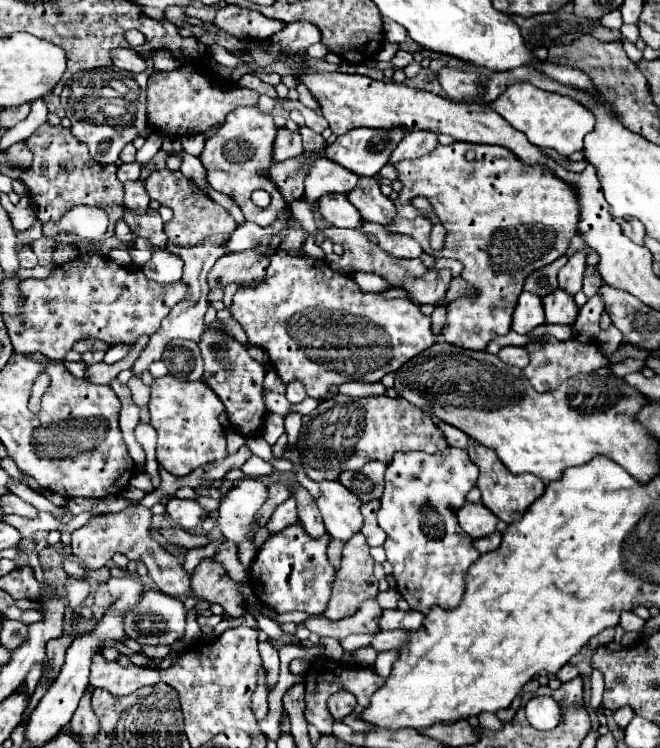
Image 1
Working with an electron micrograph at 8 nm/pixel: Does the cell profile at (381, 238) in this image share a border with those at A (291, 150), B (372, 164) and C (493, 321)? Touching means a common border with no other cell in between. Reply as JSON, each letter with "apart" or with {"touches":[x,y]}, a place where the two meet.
{"A":"apart","B":"apart","C":{"touches":[406,235]}}

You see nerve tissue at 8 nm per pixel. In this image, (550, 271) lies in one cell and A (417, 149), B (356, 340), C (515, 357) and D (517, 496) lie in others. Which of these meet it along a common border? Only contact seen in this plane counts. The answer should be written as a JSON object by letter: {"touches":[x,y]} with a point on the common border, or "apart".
{"A":"apart","B":"apart","C":"apart","D":"apart"}

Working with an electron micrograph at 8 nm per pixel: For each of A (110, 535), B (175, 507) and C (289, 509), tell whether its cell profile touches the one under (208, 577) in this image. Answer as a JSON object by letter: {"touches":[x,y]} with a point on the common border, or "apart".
{"A":{"touches":[189,583]},"B":"apart","C":"apart"}

